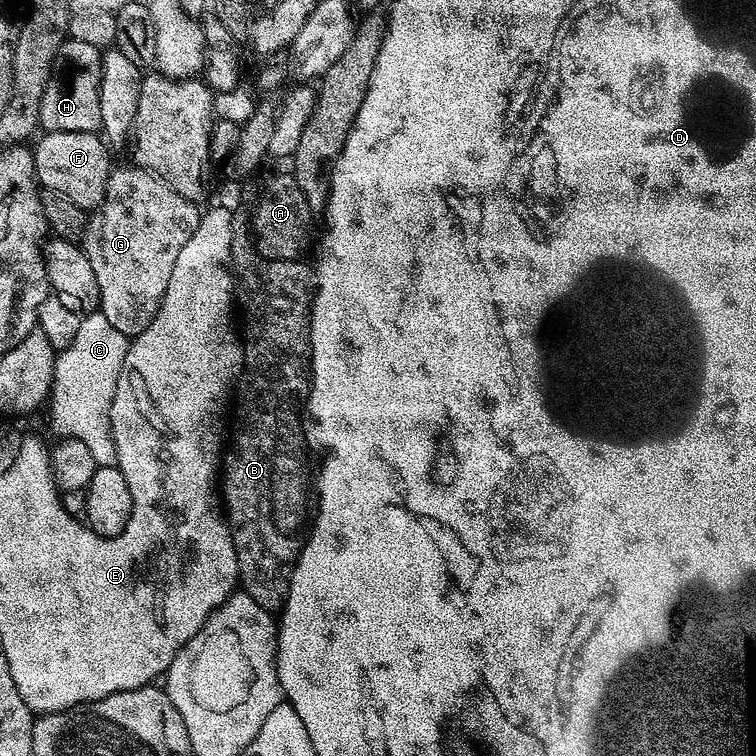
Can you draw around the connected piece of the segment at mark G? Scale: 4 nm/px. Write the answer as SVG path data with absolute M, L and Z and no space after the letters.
M113 167L108 175L104 201L91 209L82 233L82 247L98 282L98 311L123 336L135 338L154 322L178 250L190 242L190 234L198 230L201 209L193 201L182 198L162 178L145 168Z

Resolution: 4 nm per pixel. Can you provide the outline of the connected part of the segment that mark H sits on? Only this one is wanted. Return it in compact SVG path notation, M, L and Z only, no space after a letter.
M71 38L62 42L40 103L40 128L44 132L96 132L99 129L102 118L102 110L98 110L101 55L101 49L90 46L90 42Z

